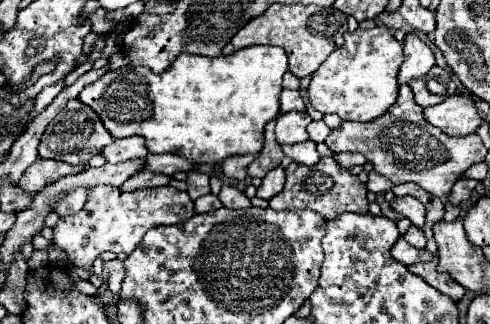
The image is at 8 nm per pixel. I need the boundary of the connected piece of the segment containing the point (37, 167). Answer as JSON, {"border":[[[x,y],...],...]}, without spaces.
{"border":[[[35,160],[21,176],[19,186],[27,192],[37,194],[39,190],[43,190],[45,186],[57,182],[57,178],[69,176],[69,174],[79,174],[81,170],[85,170],[85,166],[71,166],[65,162],[57,162],[57,160]]]}

